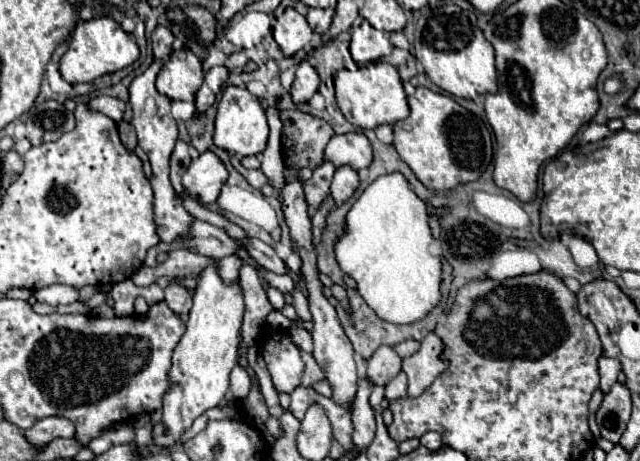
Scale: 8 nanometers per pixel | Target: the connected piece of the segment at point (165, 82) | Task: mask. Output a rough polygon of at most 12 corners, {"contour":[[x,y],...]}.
{"contour":[[173,50],[157,76],[157,90],[191,102],[201,82],[201,60]]}

